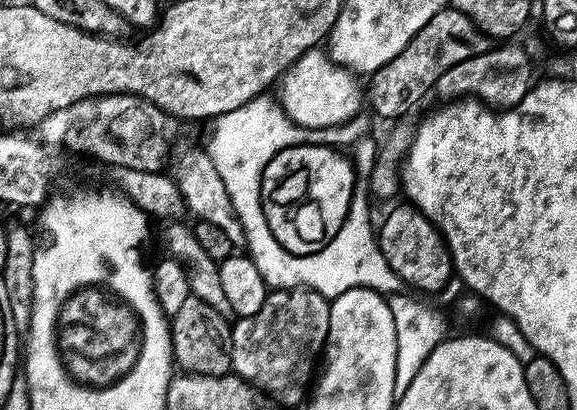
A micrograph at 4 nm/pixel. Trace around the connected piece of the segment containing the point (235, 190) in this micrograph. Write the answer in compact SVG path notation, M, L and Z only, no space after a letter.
M263 94L250 100L228 114L213 117L214 129L204 143L204 151L212 158L212 166L220 173L224 190L228 190L230 210L234 213L237 227L242 227L246 235L248 255L253 260L256 270L271 289L311 288L327 300L335 300L340 294L358 288L358 252L370 252L370 241L376 238L375 225L370 225L370 212L361 198L355 199L350 206L350 213L340 230L325 244L319 252L307 256L294 256L272 234L268 218L264 218L262 205L262 175L272 162L277 152L293 148L299 143L304 129L295 124L285 112L277 99Z

